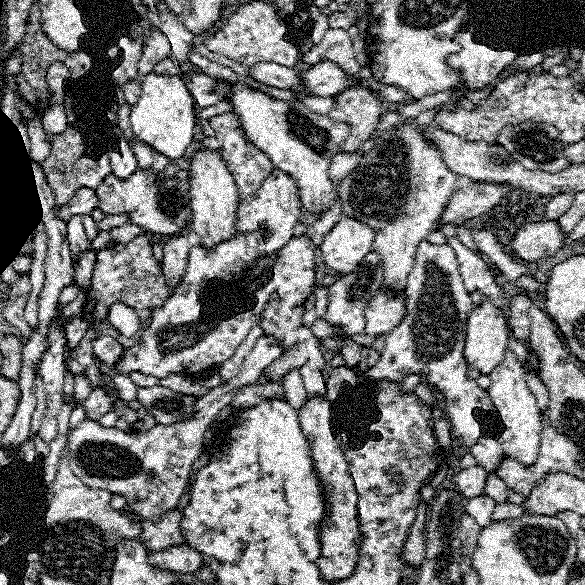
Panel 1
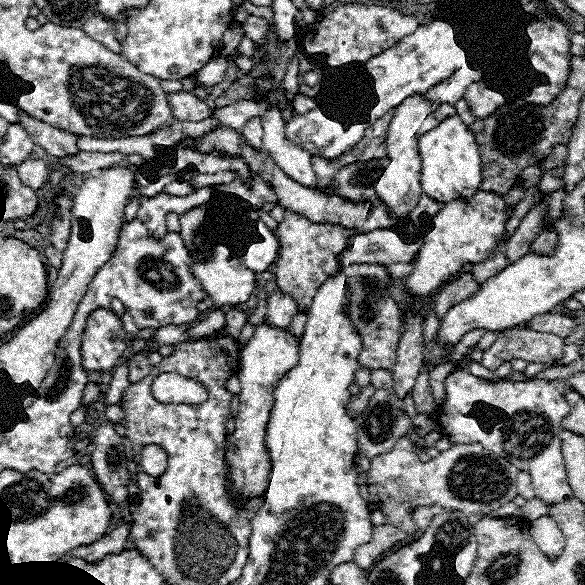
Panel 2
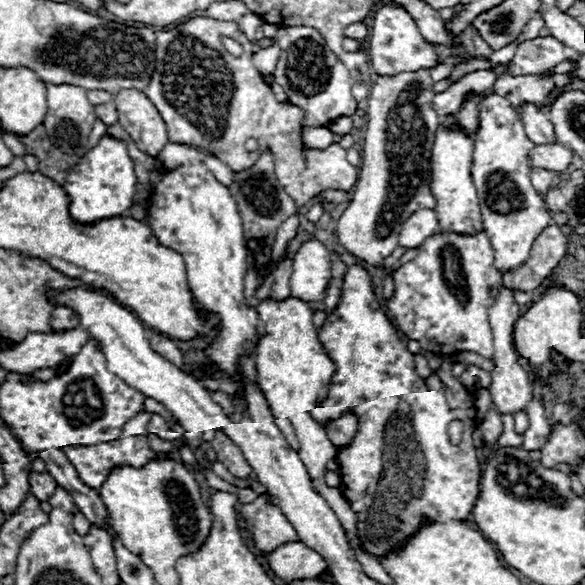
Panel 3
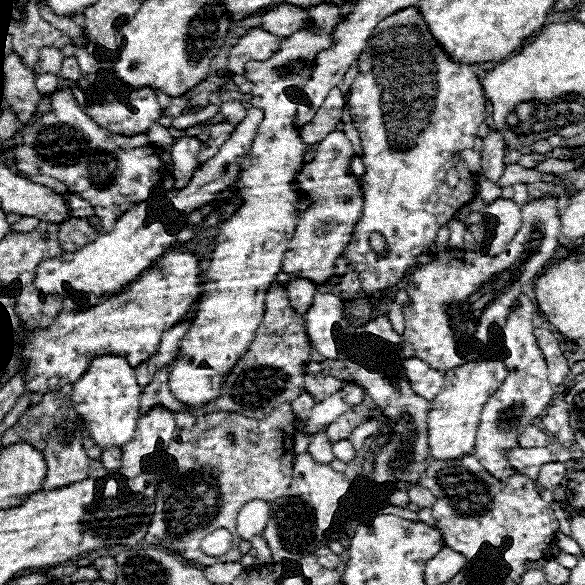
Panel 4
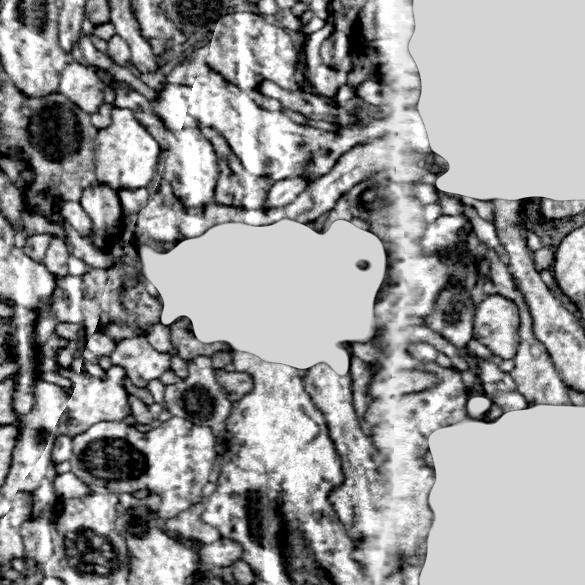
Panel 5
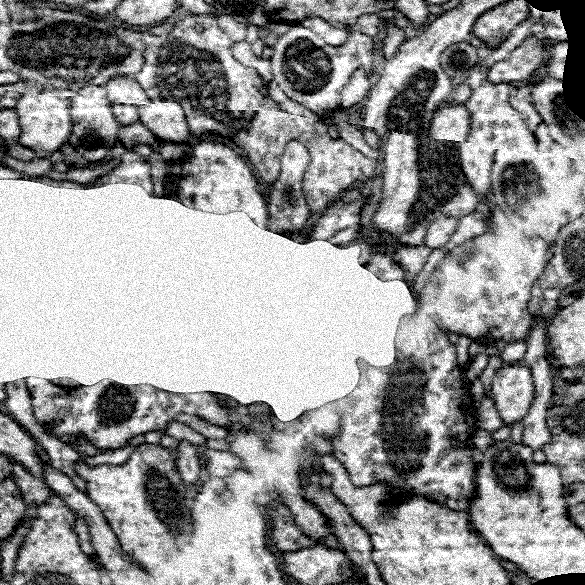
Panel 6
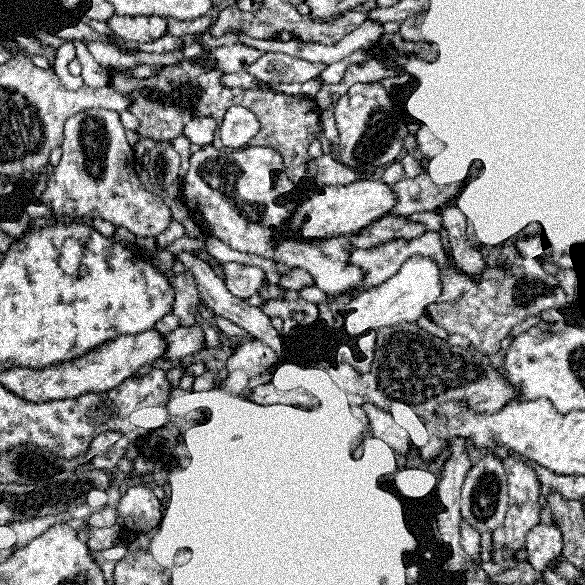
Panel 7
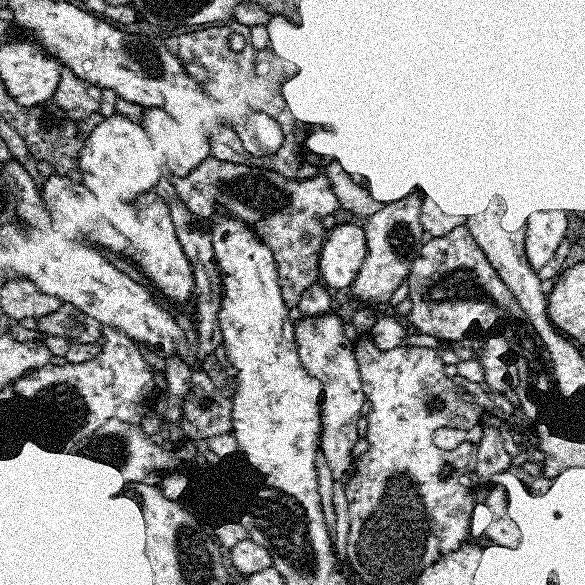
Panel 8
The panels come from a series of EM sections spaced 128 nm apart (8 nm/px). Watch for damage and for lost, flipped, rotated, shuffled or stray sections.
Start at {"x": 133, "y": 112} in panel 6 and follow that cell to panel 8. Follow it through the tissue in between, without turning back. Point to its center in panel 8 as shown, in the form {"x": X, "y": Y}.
{"x": 133, "y": 112}

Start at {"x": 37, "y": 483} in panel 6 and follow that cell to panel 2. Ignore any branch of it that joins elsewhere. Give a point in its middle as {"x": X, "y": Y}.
{"x": 546, "y": 535}

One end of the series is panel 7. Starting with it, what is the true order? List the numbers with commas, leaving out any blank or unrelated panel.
7, 1, 5, 2, 8, 4, 3, 6

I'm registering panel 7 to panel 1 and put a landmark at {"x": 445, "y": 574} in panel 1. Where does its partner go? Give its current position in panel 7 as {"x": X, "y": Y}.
{"x": 42, "y": 491}

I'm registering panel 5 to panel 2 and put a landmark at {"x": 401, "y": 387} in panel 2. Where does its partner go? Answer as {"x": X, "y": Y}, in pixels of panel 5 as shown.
{"x": 181, "y": 366}

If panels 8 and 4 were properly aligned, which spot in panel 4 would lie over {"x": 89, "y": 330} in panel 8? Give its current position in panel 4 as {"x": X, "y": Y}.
{"x": 85, "y": 227}

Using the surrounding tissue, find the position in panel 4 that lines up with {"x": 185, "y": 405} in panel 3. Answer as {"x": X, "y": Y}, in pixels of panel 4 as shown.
{"x": 212, "y": 175}

